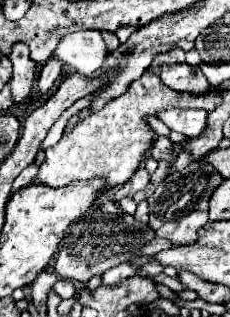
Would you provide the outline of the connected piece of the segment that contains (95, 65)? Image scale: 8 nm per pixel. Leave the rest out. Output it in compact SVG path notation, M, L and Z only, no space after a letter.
M79 30L61 38L55 56L69 68L91 76L107 58L107 46L97 30Z

